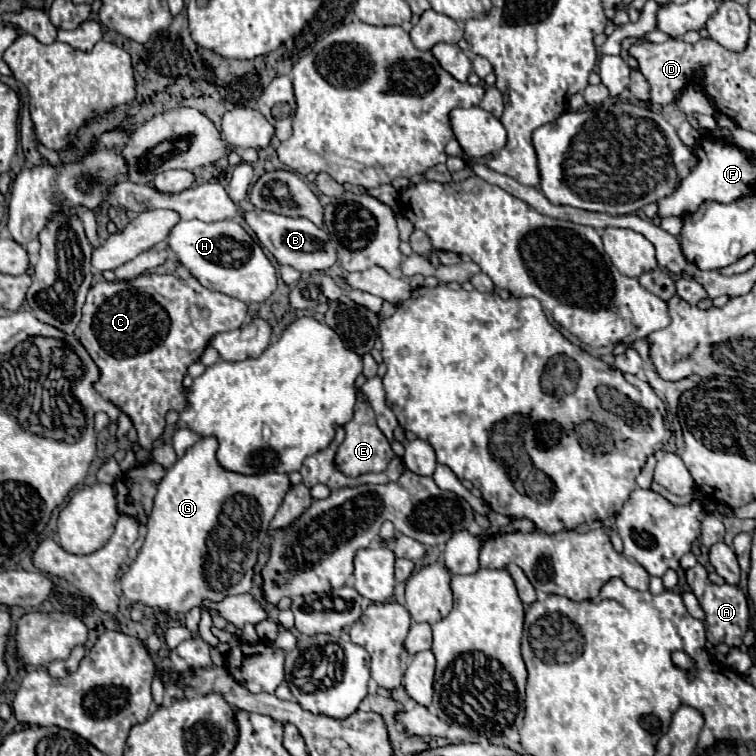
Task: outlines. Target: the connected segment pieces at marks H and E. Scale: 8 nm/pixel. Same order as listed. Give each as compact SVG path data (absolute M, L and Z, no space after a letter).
M183 220L171 230L167 244L177 254L181 266L187 268L199 284L213 292L227 294L241 302L263 302L277 288L273 264L237 220L211 224L201 220Z
M357 396L357 404L355 404L355 416L351 422L345 424L345 440L337 450L337 466L343 474L365 474L365 472L383 472L389 464L389 460L393 458L393 450L387 442L387 438L383 436L381 428L375 422L375 412L369 406L369 402L365 400L365 396Z

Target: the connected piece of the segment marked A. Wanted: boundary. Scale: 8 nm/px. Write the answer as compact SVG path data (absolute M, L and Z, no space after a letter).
M697 564L695 568L687 570L687 584L693 590L693 594L699 600L699 606L705 612L705 626L707 626L707 640L717 646L717 644L727 644L731 648L739 648L743 644L743 636L749 628L749 602L747 596L731 584L717 586L707 578L707 570Z

